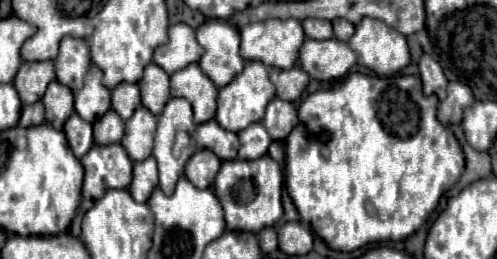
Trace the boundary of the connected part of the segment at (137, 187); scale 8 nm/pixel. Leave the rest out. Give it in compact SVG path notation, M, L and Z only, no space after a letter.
M153 156L145 158L145 162L133 164L133 182L129 186L131 196L137 202L147 202L149 194L157 186L157 162Z

